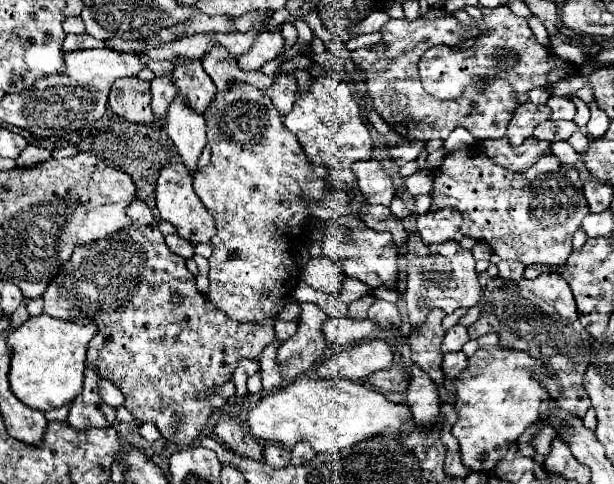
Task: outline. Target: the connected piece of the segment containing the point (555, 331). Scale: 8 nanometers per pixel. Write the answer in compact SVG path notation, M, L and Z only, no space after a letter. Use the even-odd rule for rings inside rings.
M542 273L532 281L526 279L516 283L498 279L498 293L490 291L490 295L482 297L478 305L482 315L468 327L470 339L478 339L484 333L496 333L502 347L518 349L544 361L544 367L536 373L536 379L548 387L548 393L558 407L576 417L584 417L592 405L582 387L582 377L590 363L592 341L588 331L578 321L576 303L568 283L558 273Z

